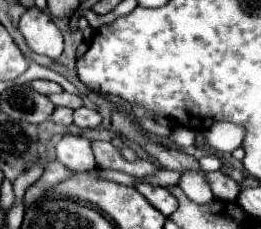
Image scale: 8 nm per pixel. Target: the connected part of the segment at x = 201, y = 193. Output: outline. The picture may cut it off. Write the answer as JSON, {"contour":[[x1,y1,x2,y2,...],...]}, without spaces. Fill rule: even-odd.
{"contour":[[187,172,179,180,179,188,197,204,211,204,215,200,209,184,205,184,203,172]]}

